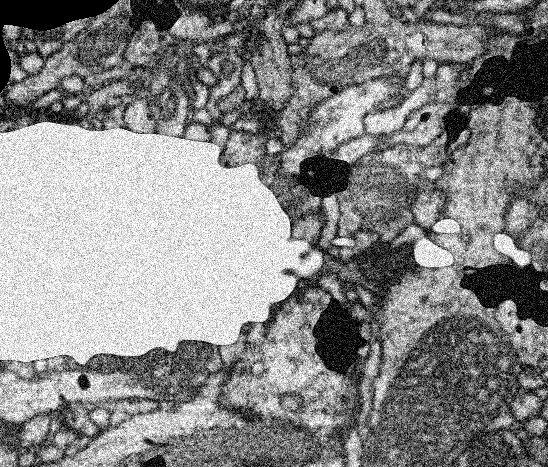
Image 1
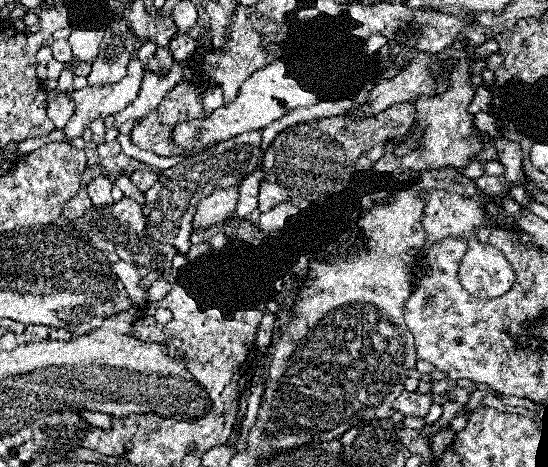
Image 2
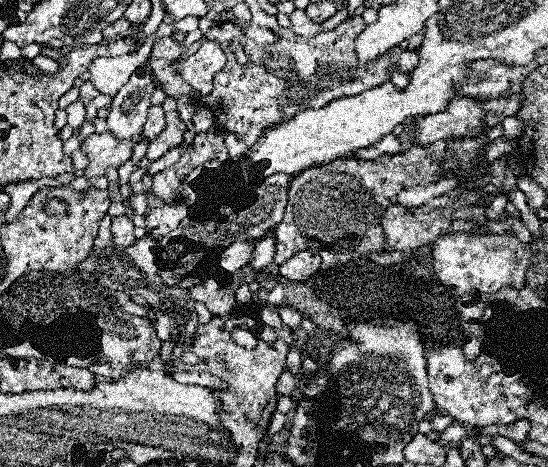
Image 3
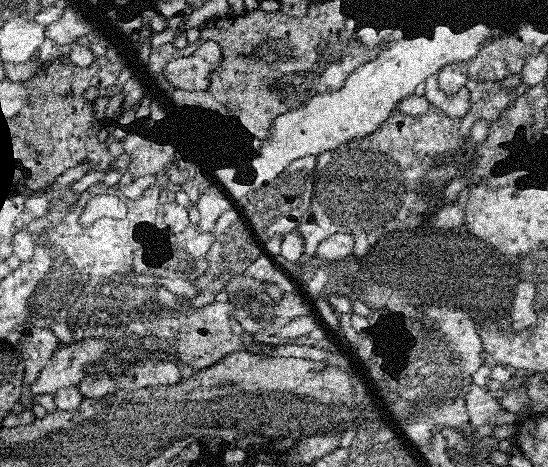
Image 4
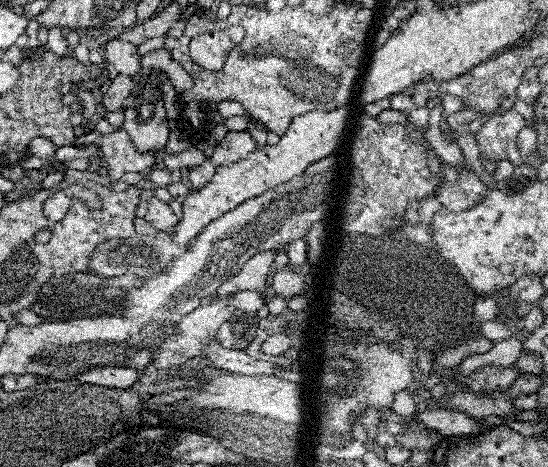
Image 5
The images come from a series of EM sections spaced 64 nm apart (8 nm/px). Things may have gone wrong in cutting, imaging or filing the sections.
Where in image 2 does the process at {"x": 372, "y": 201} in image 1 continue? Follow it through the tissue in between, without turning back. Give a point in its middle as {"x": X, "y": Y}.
{"x": 310, "y": 166}

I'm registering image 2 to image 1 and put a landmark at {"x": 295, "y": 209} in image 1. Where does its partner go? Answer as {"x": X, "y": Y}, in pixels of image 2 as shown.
{"x": 225, "y": 165}

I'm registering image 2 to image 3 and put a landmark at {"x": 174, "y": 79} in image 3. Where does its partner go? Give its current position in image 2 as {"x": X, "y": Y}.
{"x": 150, "y": 35}

